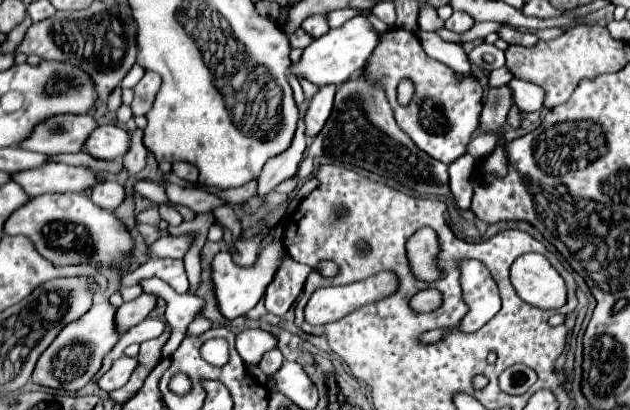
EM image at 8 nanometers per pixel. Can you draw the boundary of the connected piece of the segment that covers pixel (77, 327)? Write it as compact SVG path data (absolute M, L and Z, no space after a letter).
M100 301L94 303L80 319L68 323L60 331L60 337L56 337L52 345L40 355L40 361L36 363L36 373L32 373L32 381L36 385L66 391L78 391L86 383L90 383L96 371L100 369L104 355L118 341L118 333L114 327L114 313L116 309L108 301Z

